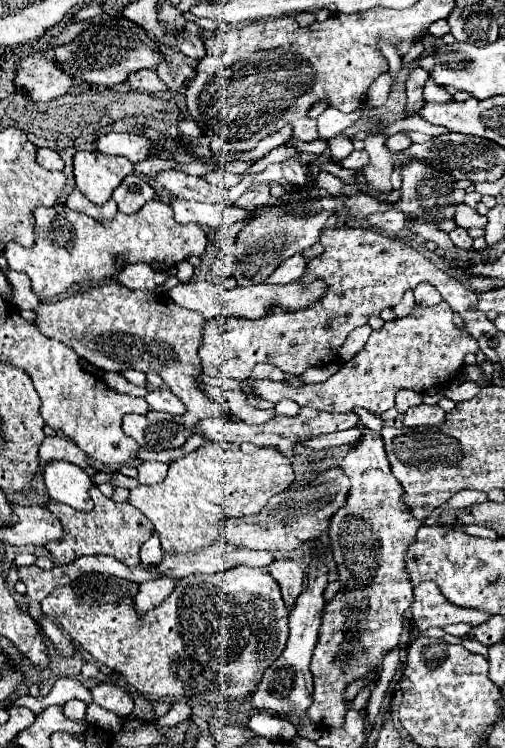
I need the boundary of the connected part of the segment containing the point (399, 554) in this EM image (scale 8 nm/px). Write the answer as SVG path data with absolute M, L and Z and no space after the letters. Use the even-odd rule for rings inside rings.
M364 428L362 440L342 460L342 470L350 478L350 496L346 496L346 504L330 518L328 538L336 572L350 572L350 586L338 590L336 596L324 604L320 634L310 664L314 674L314 698L306 712L320 728L342 726L350 708L364 708L368 704L378 678L370 682L370 688L362 688L352 702L344 700L346 684L370 676L370 668L380 668L384 656L400 642L404 614L412 604L410 576L404 558L420 526L402 498L404 488L390 472L380 434Z

